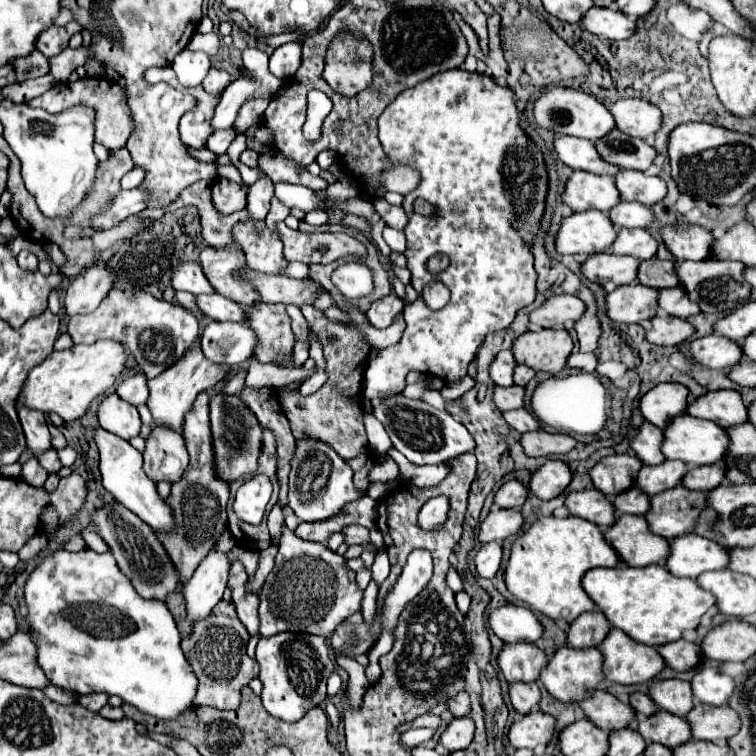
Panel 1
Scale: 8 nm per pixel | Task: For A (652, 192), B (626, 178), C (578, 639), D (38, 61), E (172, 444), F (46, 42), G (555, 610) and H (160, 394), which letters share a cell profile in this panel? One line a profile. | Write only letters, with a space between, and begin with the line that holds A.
A B
C
D
E
F
G
H

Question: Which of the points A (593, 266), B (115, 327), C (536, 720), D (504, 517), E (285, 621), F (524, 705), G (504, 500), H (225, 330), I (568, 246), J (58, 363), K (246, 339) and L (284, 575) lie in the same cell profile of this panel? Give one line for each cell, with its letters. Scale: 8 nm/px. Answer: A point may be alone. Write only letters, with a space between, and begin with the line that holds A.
A
B
C
D
E L
F
G
H K
I
J

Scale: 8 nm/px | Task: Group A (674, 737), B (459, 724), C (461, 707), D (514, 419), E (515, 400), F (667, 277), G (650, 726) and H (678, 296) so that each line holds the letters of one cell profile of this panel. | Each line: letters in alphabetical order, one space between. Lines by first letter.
A G
B
C
D
E
F
H

